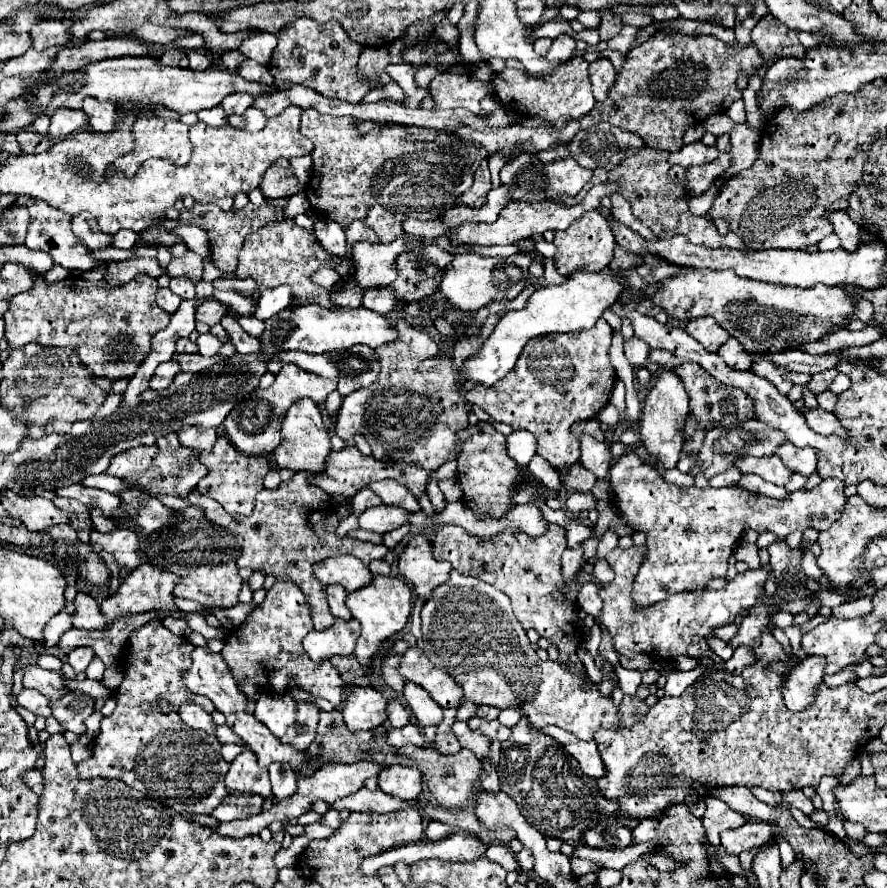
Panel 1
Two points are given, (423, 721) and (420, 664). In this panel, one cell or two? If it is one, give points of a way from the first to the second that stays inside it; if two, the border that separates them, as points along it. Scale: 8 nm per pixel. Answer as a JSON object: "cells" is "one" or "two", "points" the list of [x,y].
{"cells":"two","points":[[407,681],[414,682],[423,687],[443,710]]}

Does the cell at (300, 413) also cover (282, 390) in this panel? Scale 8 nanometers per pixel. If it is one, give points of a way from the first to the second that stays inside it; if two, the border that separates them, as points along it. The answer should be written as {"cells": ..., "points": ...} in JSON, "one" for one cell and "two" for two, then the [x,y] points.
{"cells":"two","points":[[271,456],[274,449],[281,443],[281,428],[284,417],[290,410],[290,407],[305,398],[314,400],[314,403],[319,406]]}

